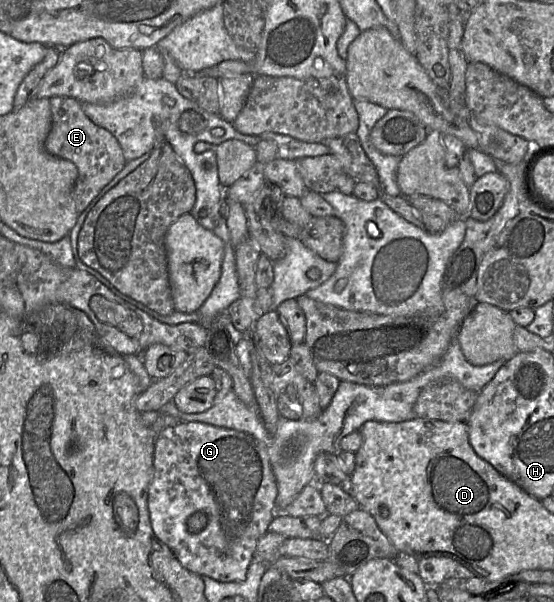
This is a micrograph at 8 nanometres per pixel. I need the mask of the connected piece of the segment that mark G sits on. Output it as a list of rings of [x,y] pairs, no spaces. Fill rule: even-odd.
[[[179,422],[175,426],[163,429],[154,441],[153,477],[148,489],[148,510],[155,535],[173,552],[180,564],[200,576],[208,576],[220,582],[242,582],[245,580],[258,540],[268,532],[268,527],[276,517],[275,500],[277,483],[272,471],[265,444],[250,434],[237,430],[221,428],[197,422]],[[196,512],[206,514],[208,523],[199,533],[190,533],[187,529],[188,518]]]

